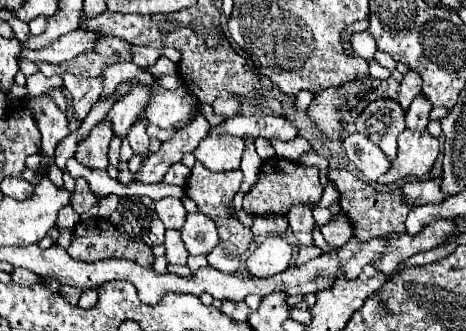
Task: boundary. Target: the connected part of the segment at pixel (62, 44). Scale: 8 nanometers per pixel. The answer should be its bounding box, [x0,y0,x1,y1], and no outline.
[20,29,96,63]

